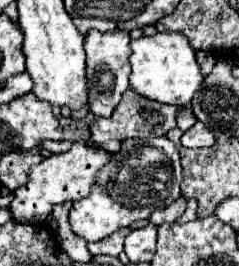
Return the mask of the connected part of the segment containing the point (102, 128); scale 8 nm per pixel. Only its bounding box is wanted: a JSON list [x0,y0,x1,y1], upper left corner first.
[88,89,176,143]

